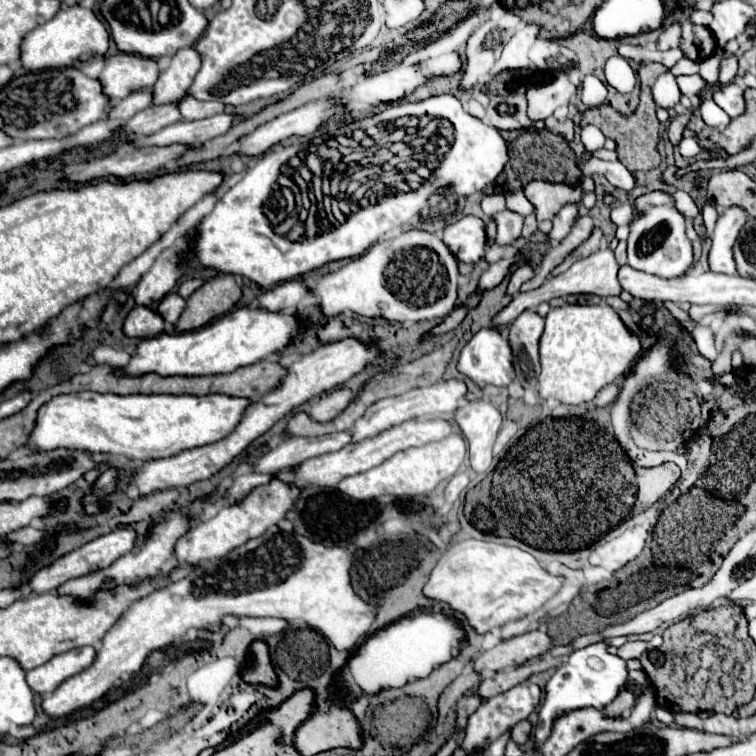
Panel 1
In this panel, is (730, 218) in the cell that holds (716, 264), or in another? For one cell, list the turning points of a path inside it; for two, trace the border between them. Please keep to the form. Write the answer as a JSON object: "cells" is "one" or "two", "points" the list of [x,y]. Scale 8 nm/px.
{"cells":"one","points":[[720,241]]}

